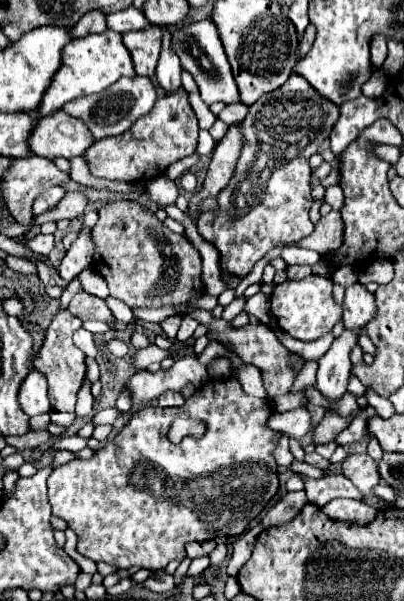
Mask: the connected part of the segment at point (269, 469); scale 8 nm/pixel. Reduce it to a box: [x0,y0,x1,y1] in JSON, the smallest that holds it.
[48,379,278,571]

